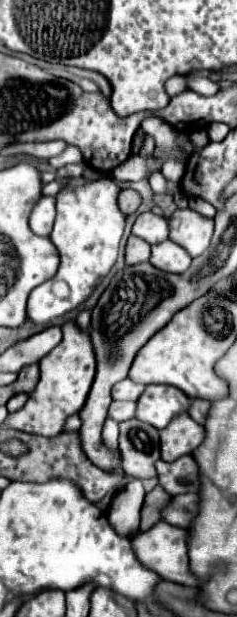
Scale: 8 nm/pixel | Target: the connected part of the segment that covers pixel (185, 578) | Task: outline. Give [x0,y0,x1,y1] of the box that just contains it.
[132,520,200,586]

